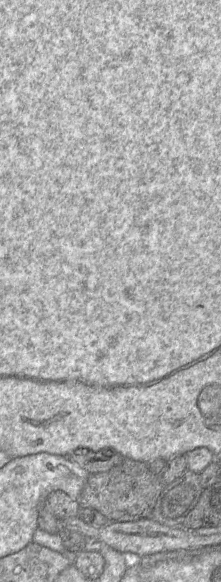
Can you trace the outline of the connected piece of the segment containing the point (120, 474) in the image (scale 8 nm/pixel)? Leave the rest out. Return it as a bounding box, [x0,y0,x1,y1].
[77,458,163,522]

